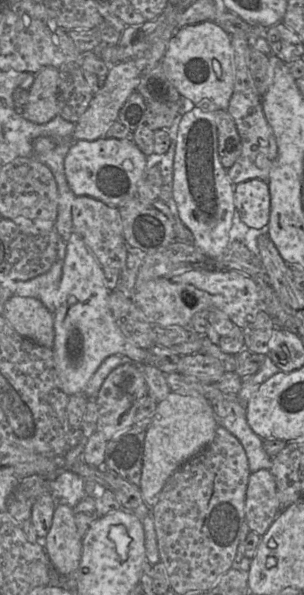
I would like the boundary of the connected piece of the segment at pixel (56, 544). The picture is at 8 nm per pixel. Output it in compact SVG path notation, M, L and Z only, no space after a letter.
M59 502L54 510L52 525L44 539L40 539L51 566L62 576L73 576L78 569L82 537L75 522L74 511Z

